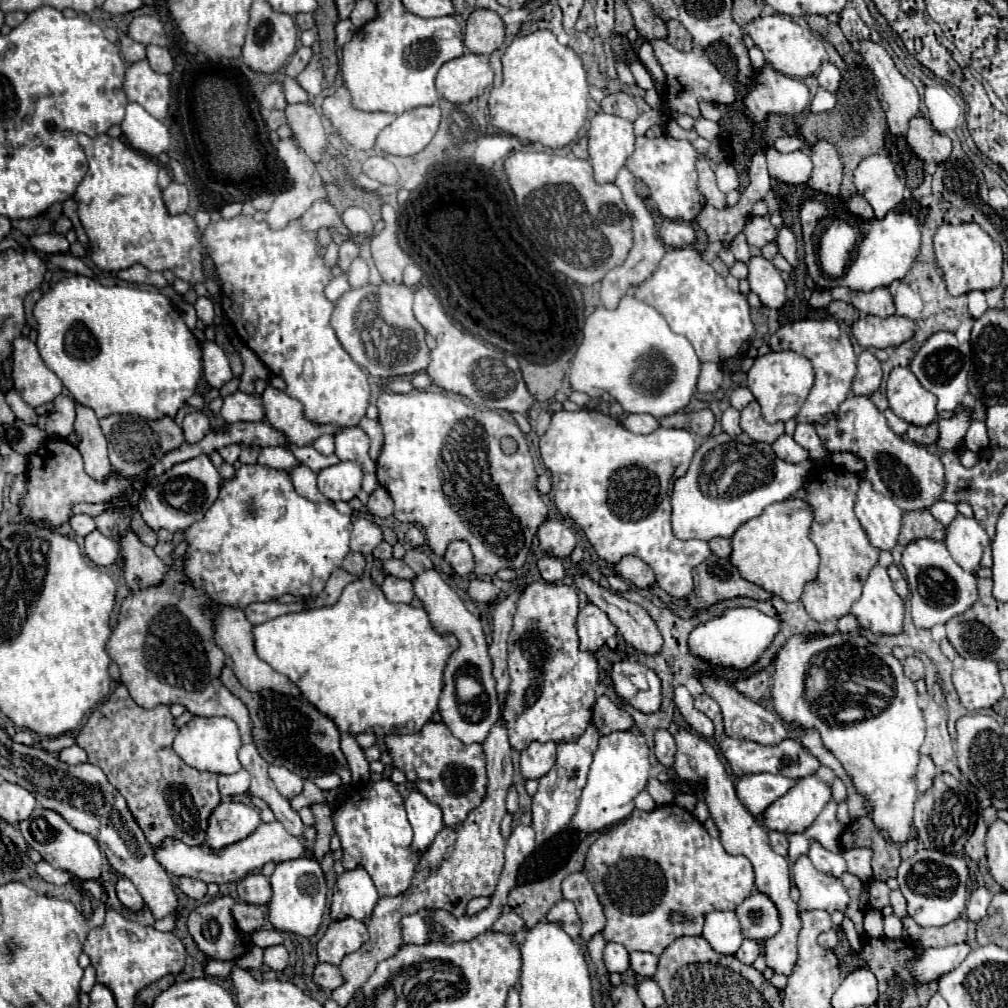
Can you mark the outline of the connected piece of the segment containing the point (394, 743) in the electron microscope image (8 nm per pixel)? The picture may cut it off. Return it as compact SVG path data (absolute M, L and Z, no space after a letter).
M427 722L421 732L405 736L387 736L385 744L393 758L393 764L405 772L407 780L415 784L431 802L439 804L443 810L445 826L455 826L465 820L467 812L481 804L487 776L485 776L485 756L481 744L465 746L457 740L443 722Z

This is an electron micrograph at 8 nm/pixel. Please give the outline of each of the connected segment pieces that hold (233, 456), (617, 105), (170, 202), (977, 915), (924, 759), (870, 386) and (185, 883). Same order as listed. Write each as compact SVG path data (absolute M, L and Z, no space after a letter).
M231 444L231 446L225 446L225 448L219 450L221 458L223 458L227 464L235 464L237 458L239 458L239 452L241 452L241 448L239 448L237 444Z
M619 90L619 92L613 92L613 94L607 94L601 102L601 110L607 112L607 114L615 114L615 116L623 116L623 118L629 118L631 122L639 116L637 112L637 104L633 100L631 94Z
M171 182L165 190L163 190L163 200L165 200L165 206L171 214L179 214L179 212L185 212L187 210L187 204L189 204L189 190L185 184L179 184L179 182Z
M975 888L969 896L969 902L967 902L967 918L973 922L979 922L987 914L989 904L991 904L989 890L987 888Z
M921 756L921 762L919 762L917 774L915 774L915 782L917 782L917 788L921 794L931 788L935 774L937 774L937 768L935 768L933 760L929 756Z
M865 350L857 360L857 376L853 382L853 394L859 396L871 396L881 386L881 362Z
M179 878L177 880L177 886L181 888L181 892L185 892L189 898L195 898L195 900L201 900L207 892L207 884L201 882L201 880L193 880L193 878Z

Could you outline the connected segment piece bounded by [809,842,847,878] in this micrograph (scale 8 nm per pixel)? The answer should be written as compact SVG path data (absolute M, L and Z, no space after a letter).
M817 842L811 844L811 854L809 856L811 856L811 862L815 864L815 868L819 868L819 872L823 872L827 876L841 878L843 872L847 870L847 862L843 860L843 856L821 848Z

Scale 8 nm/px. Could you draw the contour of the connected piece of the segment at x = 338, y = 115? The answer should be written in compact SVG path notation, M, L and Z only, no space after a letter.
M345 86L323 102L323 114L331 120L333 128L357 150L373 150L379 132L395 120L385 112L363 112L351 104L351 94Z

